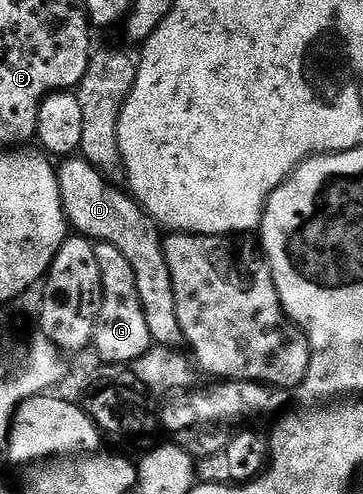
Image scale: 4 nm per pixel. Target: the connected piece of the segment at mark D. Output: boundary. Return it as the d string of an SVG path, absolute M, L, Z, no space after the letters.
M67 156L60 162L63 163L58 163L57 173L68 227L76 235L121 248L133 268L133 276L137 276L137 292L141 296L141 308L145 308L145 324L149 324L152 343L178 347L184 337L175 315L173 280L165 260L160 227L130 193L122 194L117 187L110 186L108 175L86 158Z

